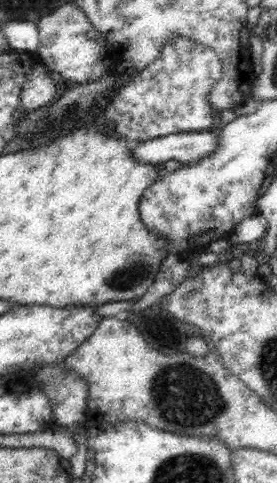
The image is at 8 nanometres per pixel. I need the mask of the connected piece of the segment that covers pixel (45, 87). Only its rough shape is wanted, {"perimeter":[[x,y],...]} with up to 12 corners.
{"perimeter":[[37,56],[22,88],[25,112],[55,100],[57,88]]}

